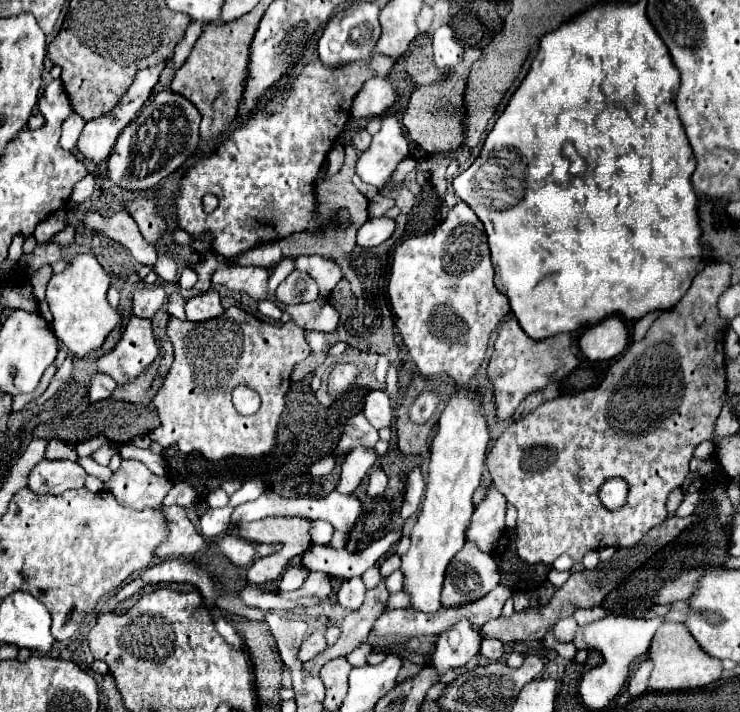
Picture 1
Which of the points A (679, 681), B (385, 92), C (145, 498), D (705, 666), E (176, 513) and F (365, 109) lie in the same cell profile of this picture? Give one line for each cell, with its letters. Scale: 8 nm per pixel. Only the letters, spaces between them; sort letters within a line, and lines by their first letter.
A D
B F
C
E

